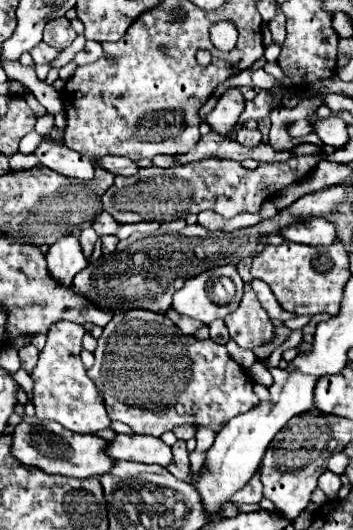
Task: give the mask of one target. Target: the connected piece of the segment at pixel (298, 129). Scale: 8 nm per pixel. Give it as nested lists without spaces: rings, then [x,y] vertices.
[[[296,121],[296,123],[288,129],[288,133],[290,133],[292,137],[304,137],[304,135],[308,135],[308,133],[314,133],[314,127],[312,127],[310,121]]]

